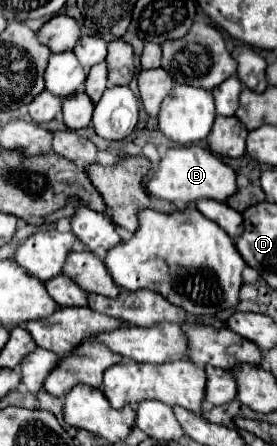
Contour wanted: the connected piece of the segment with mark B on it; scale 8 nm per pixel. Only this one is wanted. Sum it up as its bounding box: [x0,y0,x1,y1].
[147,146,237,206]

